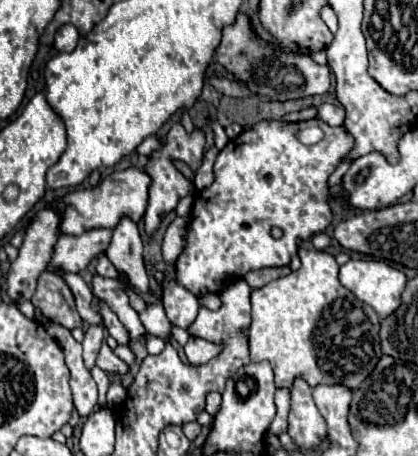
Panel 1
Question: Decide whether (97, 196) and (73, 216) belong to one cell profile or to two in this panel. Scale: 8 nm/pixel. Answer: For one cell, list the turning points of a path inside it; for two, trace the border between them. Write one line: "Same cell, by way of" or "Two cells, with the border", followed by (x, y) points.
Same cell, by way of (96, 220), (73, 217)

